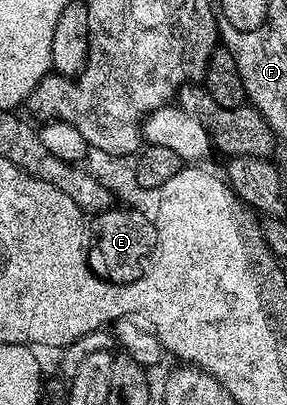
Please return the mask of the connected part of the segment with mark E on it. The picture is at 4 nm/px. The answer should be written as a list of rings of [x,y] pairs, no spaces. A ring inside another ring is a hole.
[[[114,206],[108,208],[106,212],[96,213],[88,221],[87,232],[92,237],[87,248],[89,269],[102,280],[110,280],[113,284],[129,284],[140,278],[150,259],[151,250],[156,249],[157,246],[156,223],[133,208]],[[145,259],[147,259],[146,264]]]

